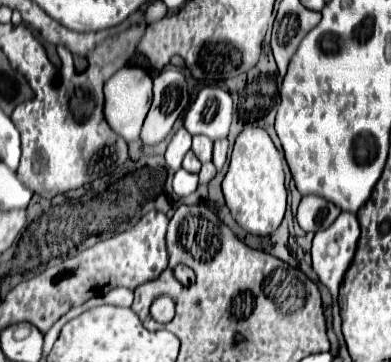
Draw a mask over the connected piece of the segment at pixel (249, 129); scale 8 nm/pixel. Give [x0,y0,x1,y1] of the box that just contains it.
[222,123,287,235]

